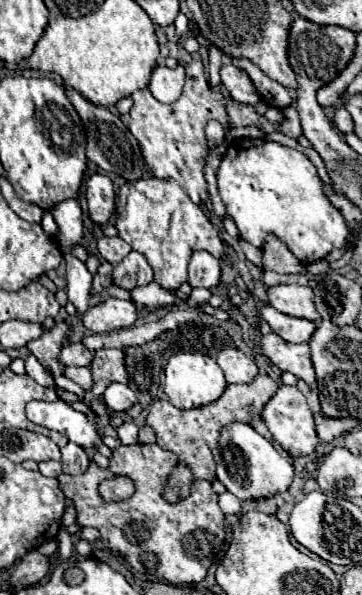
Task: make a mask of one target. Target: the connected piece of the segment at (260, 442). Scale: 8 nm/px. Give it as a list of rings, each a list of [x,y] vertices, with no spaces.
[[[233,422],[223,428],[219,444],[213,448],[213,456],[217,462],[217,478],[225,484],[225,488],[243,502],[273,498],[283,494],[293,480],[293,464],[283,458],[271,442],[267,442],[261,434],[257,434],[249,424]]]

